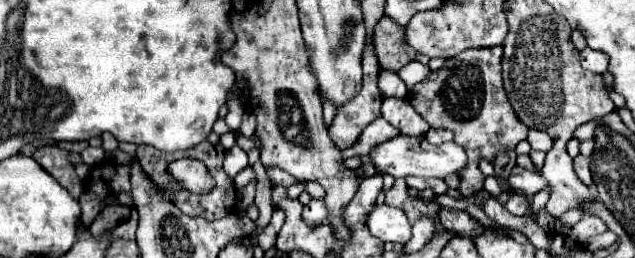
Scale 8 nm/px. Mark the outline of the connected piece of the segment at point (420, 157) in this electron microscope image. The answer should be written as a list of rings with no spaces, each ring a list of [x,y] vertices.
[[[398,135],[382,145],[378,145],[372,153],[370,153],[372,161],[376,163],[378,169],[390,173],[392,177],[408,177],[408,175],[414,175],[414,177],[438,177],[438,179],[444,179],[446,175],[454,175],[454,173],[460,173],[464,167],[466,167],[466,151],[456,145],[454,141],[448,141],[448,143],[442,143],[442,145],[432,145],[432,143],[426,143],[424,137],[408,137],[408,135]]]

